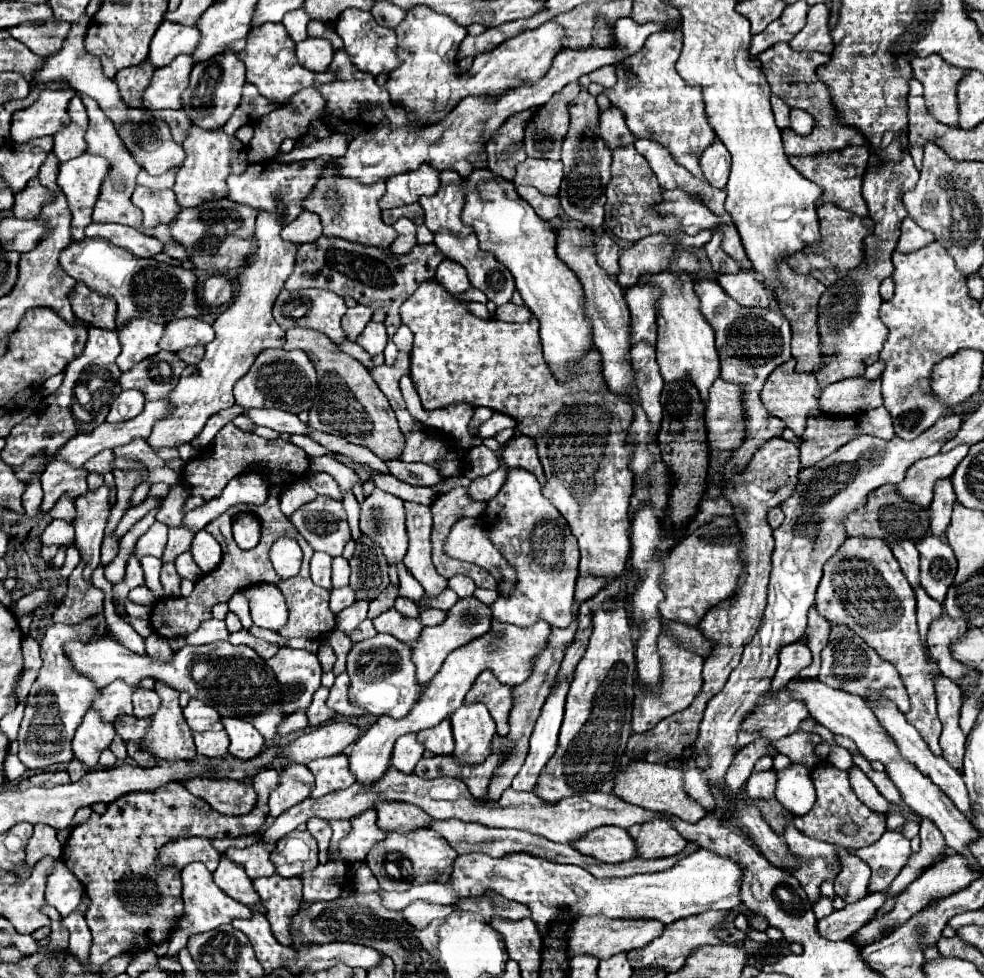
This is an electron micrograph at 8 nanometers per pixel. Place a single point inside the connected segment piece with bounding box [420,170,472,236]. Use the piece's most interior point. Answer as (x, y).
(443, 210)

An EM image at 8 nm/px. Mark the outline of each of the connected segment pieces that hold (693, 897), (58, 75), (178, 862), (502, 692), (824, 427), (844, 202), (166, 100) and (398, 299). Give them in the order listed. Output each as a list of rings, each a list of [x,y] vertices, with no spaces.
[[[706,848],[690,854],[672,870],[636,874],[628,878],[594,878],[580,866],[558,864],[526,852],[512,852],[502,858],[472,852],[456,858],[448,884],[418,884],[406,892],[384,892],[382,900],[390,910],[404,910],[412,900],[418,898],[434,904],[454,904],[462,896],[482,896],[486,890],[494,890],[508,900],[526,904],[532,912],[532,920],[538,924],[540,934],[544,934],[548,924],[558,918],[562,908],[570,908],[570,914],[574,916],[600,912],[608,918],[654,918],[664,924],[672,924],[680,918],[696,916],[708,910],[732,910],[742,904],[742,874],[742,864]]]
[[[84,14],[78,22],[74,22],[70,26],[70,32],[64,38],[62,50],[58,50],[56,54],[50,54],[46,58],[42,58],[42,68],[34,72],[34,82],[36,84],[46,84],[46,82],[64,82],[70,88],[74,88],[76,92],[84,92],[90,98],[94,98],[98,102],[98,106],[102,108],[102,112],[114,122],[116,130],[122,130],[122,126],[128,122],[128,112],[130,108],[126,106],[126,102],[122,102],[122,96],[118,94],[118,86],[112,78],[104,76],[100,58],[90,54],[84,46],[86,40],[86,32],[88,32],[88,22],[90,18]]]
[[[192,836],[192,838],[180,838],[180,840],[166,844],[166,848],[160,850],[158,860],[164,864],[176,866],[178,870],[182,870],[186,864],[190,864],[194,860],[200,860],[206,864],[206,868],[210,872],[214,872],[220,858],[222,858],[222,854],[218,850],[214,850],[210,838]]]
[[[484,670],[476,678],[464,702],[484,702],[498,726],[498,734],[500,736],[508,734],[508,714],[512,710],[512,688],[498,682],[498,678],[490,670]]]
[[[884,406],[880,408],[872,408],[866,412],[858,412],[854,416],[846,416],[846,418],[832,418],[828,414],[822,414],[822,418],[810,418],[806,432],[804,432],[804,444],[800,446],[800,462],[802,466],[814,466],[816,462],[820,462],[824,456],[832,454],[836,448],[844,446],[846,442],[854,440],[860,434],[870,434],[870,436],[878,436],[884,440],[890,440],[894,436],[894,428],[892,428],[892,418],[888,414],[888,410]]]
[[[848,146],[844,150],[834,152],[822,152],[818,156],[790,156],[790,164],[808,180],[816,182],[822,188],[822,198],[818,206],[822,204],[836,204],[838,208],[850,210],[858,216],[868,216],[868,206],[862,196],[862,176],[868,166],[868,148],[866,146]]]
[[[182,54],[168,66],[154,72],[150,86],[142,96],[146,108],[180,108],[182,90],[190,84],[190,56]]]
[[[318,238],[318,242],[302,244],[296,254],[296,264],[292,276],[286,280],[286,290],[302,290],[302,288],[326,288],[340,296],[350,296],[358,304],[364,304],[372,310],[384,308],[386,320],[384,326],[388,330],[388,344],[384,350],[386,364],[394,364],[400,350],[392,342],[396,330],[400,328],[400,306],[414,294],[414,290],[428,278],[434,278],[438,264],[444,260],[444,254],[434,244],[416,244],[416,256],[402,254],[396,256],[390,250],[382,250],[376,246],[360,246],[354,242],[346,242],[344,238]]]

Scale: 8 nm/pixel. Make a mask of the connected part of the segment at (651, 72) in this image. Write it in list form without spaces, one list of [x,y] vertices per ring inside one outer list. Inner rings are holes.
[[[658,32],[652,34],[638,54],[632,54],[624,62],[616,64],[618,82],[606,88],[604,94],[610,102],[622,110],[626,126],[636,138],[650,138],[662,144],[674,160],[690,174],[704,180],[700,170],[700,154],[716,140],[714,130],[708,124],[702,86],[692,86],[676,72],[676,60],[682,50],[682,32]],[[630,76],[634,84],[630,84]]]

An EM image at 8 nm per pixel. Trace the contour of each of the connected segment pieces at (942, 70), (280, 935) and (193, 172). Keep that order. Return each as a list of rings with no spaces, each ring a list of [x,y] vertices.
[[[932,54],[928,58],[914,58],[912,72],[914,78],[918,78],[924,86],[924,98],[930,114],[938,122],[956,128],[958,126],[956,90],[966,70],[954,68],[940,56]]]
[[[278,874],[268,878],[256,878],[254,888],[266,906],[266,918],[272,926],[276,940],[284,946],[290,946],[292,938],[288,932],[290,918],[296,914],[302,902],[302,880],[300,878],[282,878]]]
[[[190,126],[182,146],[186,150],[186,160],[180,166],[180,170],[176,174],[176,184],[172,188],[176,192],[176,200],[182,208],[200,206],[206,200],[224,198],[228,192],[226,176],[240,174],[248,166],[244,144],[238,138],[224,134],[220,128],[218,130],[202,130],[200,126]]]

